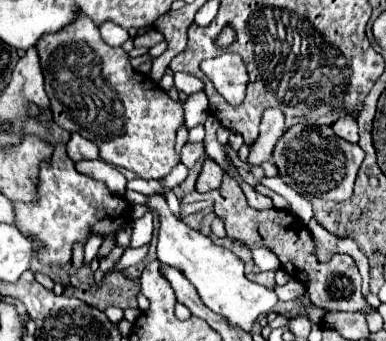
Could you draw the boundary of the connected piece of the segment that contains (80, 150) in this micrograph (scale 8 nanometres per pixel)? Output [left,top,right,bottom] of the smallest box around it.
[68,133,98,161]

